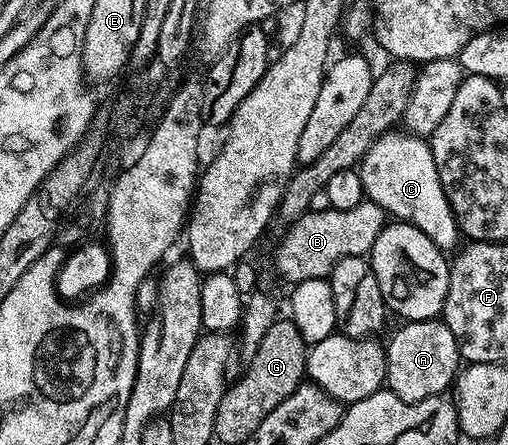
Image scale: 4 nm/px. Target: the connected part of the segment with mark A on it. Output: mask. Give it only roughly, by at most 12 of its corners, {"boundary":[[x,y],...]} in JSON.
{"boundary":[[441,320],[407,321],[384,346],[400,400],[445,395],[460,355]]}

